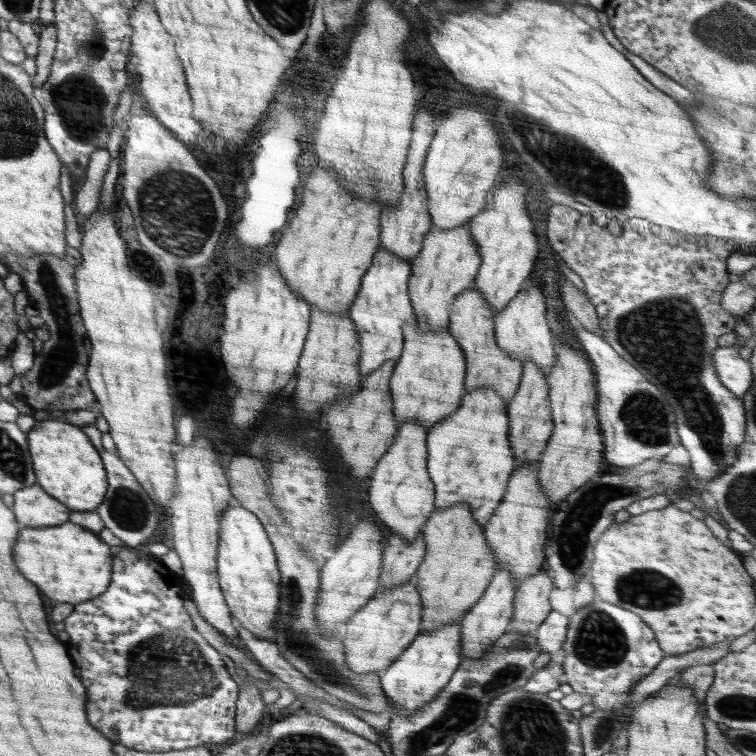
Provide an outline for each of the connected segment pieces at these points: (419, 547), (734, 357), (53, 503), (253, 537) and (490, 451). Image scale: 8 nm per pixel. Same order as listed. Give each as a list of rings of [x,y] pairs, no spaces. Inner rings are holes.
[[[422,532],[414,541],[406,541],[398,533],[392,533],[386,540],[384,552],[382,552],[380,587],[377,589],[376,596],[382,592],[382,588],[387,590],[413,578],[424,558],[425,550]]]
[[[737,345],[718,346],[712,351],[712,354],[714,354],[712,362],[714,362],[720,382],[736,396],[736,399],[742,400],[744,393],[747,393],[752,385],[750,362],[740,356]]]
[[[37,482],[32,486],[18,489],[13,496],[12,512],[20,522],[20,528],[60,525],[68,521],[71,513],[66,505],[44,492]]]
[[[235,501],[231,502],[220,515],[220,531],[218,531],[218,540],[220,541],[218,541],[218,557],[216,557],[220,589],[228,608],[230,608],[229,612],[231,615],[234,614],[233,619],[238,620],[241,626],[244,626],[256,637],[274,642],[276,636],[273,623],[277,614],[278,580],[280,580],[275,550],[258,517],[246,508],[237,505],[238,503]]]
[[[492,387],[464,394],[459,408],[432,425],[427,434],[427,471],[435,486],[434,509],[466,501],[478,526],[485,528],[504,497],[514,468],[508,441],[510,430],[505,401]]]

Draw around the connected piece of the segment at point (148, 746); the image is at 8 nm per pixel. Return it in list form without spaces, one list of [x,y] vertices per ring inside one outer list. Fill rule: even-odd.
[[[122,548],[114,556],[112,580],[110,580],[106,592],[98,598],[92,598],[92,602],[78,604],[74,608],[74,612],[64,620],[66,632],[68,632],[68,636],[72,636],[72,642],[68,642],[66,650],[70,652],[74,666],[84,666],[84,672],[82,672],[82,668],[76,668],[76,672],[80,672],[80,678],[88,688],[86,690],[88,692],[88,702],[86,702],[88,720],[90,720],[90,724],[94,724],[94,728],[102,730],[102,734],[116,744],[122,744],[122,746],[142,752],[164,752],[202,746],[206,743],[225,743],[228,739],[235,739],[237,736],[235,714],[239,695],[238,684],[228,673],[224,660],[222,660],[222,654],[215,650],[213,644],[206,641],[194,627],[194,622],[190,619],[190,614],[183,602],[183,580],[183,577],[175,576],[170,572],[162,564],[159,556],[148,553],[142,548],[138,548],[138,550]]]

